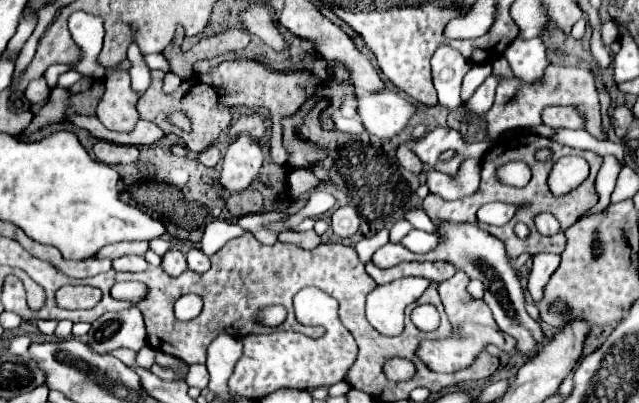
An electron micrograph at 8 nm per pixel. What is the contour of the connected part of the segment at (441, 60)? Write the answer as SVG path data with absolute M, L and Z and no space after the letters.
M443 45L435 51L431 59L431 67L433 67L433 85L437 89L439 103L449 111L459 109L461 81L465 73L473 67L473 61L467 61L457 49Z

